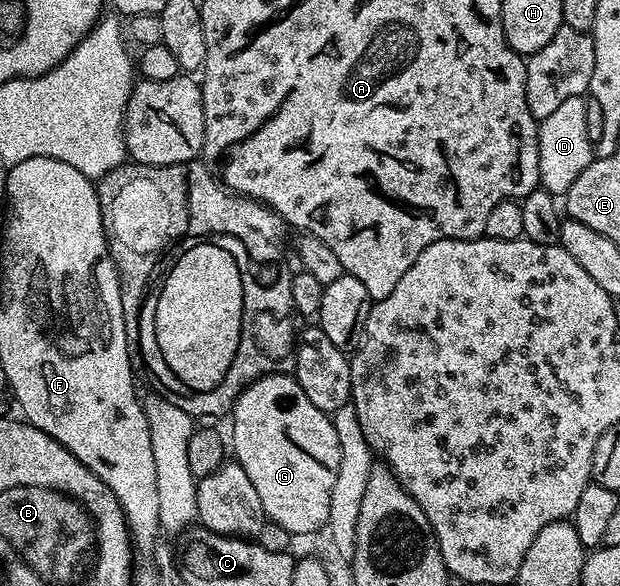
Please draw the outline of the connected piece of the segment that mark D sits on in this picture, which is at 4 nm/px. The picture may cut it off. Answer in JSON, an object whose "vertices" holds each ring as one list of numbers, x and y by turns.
{"vertices":[[584,96,566,99,551,115,540,118,537,138,539,139,539,171,541,185,547,192,563,195,579,179,579,175,595,160,595,142,587,135,587,107]]}

